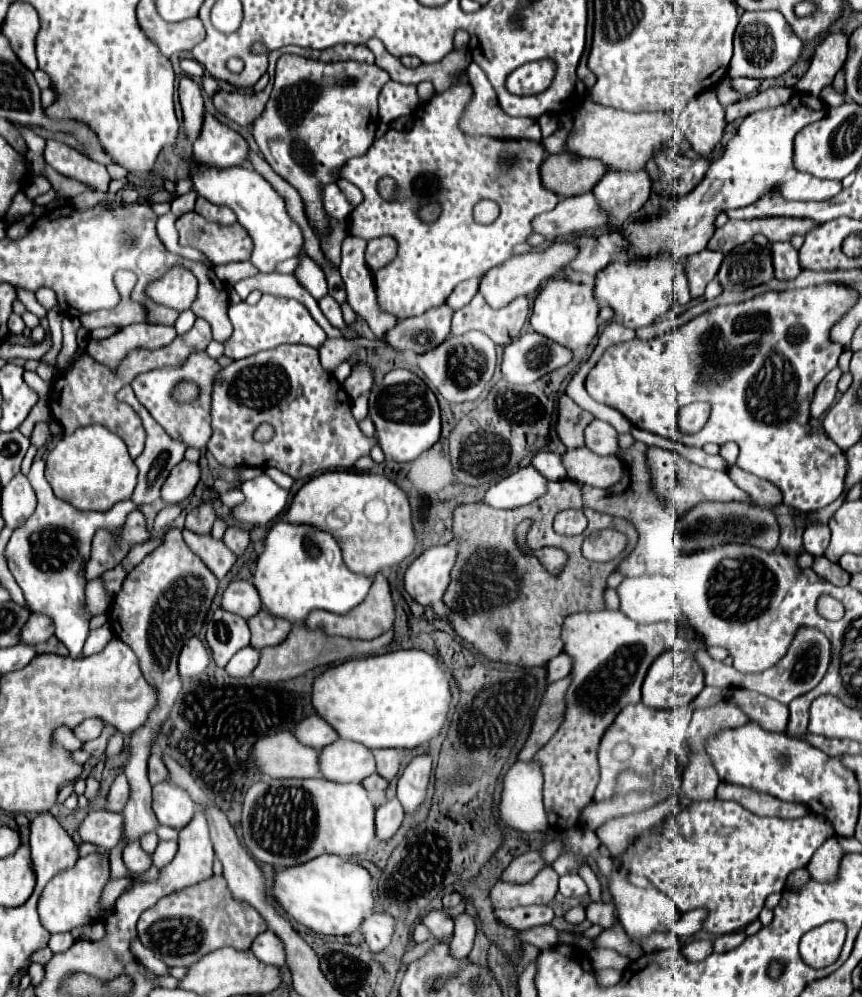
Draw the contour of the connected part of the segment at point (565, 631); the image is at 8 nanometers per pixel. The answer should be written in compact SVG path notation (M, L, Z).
M596 611L596 613L574 613L564 619L562 625L562 635L560 639L564 641L564 653L572 657L572 681L568 685L566 693L566 711L564 711L564 721L560 729L554 733L554 737L544 745L536 755L534 763L540 765L542 777L544 777L544 809L550 819L550 827L556 831L566 831L578 825L580 813L586 805L592 803L594 789L600 781L600 771L598 771L598 745L606 729L612 725L620 709L624 705L632 705L640 701L640 687L644 681L644 675L652 661L662 655L666 649L662 635L658 633L656 625L640 625L628 619L624 613L618 611Z

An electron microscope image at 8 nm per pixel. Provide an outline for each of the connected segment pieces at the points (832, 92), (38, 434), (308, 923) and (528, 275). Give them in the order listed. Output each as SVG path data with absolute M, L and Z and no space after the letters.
M826 85L826 87L820 91L820 99L822 99L828 107L834 107L834 105L846 103L846 93L838 93L832 85Z
M38 423L38 425L34 427L34 431L32 431L30 441L32 441L32 445L34 445L36 449L40 449L40 447L46 443L48 435L50 435L50 431L48 431L48 423Z
M320 855L304 865L276 869L272 895L280 907L300 925L320 935L350 935L360 929L366 915L374 911L376 885L370 873L338 855Z
M554 243L550 247L546 247L544 251L530 251L524 255L514 255L508 261L504 261L502 265L490 269L480 283L480 293L484 295L486 303L494 309L500 309L504 305L508 305L512 299L520 297L520 295L532 295L538 291L540 283L554 277L560 269L564 269L578 253L578 247L574 245L566 245L566 243Z

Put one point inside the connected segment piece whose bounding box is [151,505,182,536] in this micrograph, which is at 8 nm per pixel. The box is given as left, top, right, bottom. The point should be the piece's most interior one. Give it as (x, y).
(164, 519)

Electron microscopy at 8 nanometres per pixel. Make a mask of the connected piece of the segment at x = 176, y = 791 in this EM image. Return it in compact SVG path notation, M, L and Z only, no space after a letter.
M170 781L158 783L154 787L154 805L152 807L154 807L156 819L160 825L168 825L178 831L182 827L186 827L196 813L196 803L190 799L190 795L182 787L178 787Z

